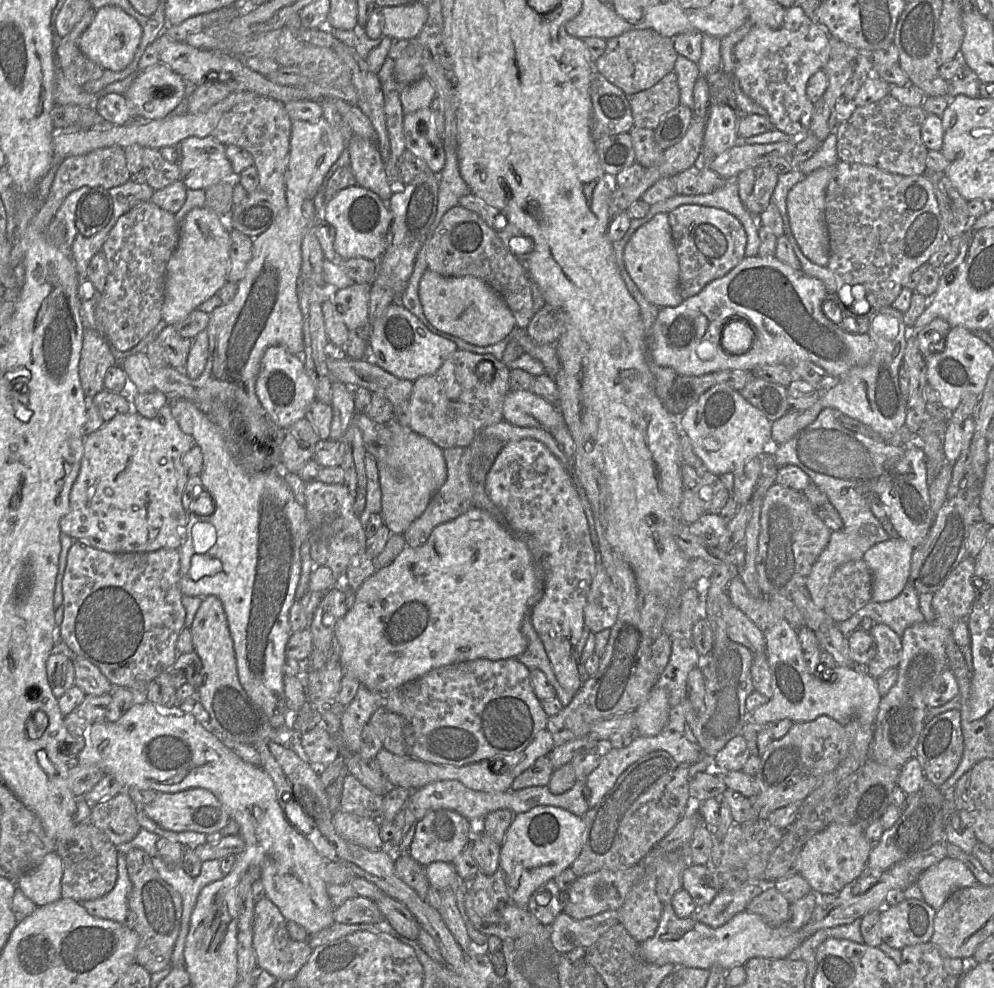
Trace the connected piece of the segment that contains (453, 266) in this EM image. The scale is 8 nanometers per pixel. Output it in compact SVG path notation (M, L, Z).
M457 205L443 215L430 239L426 262L427 268L439 275L473 276L487 283L504 299L519 328L526 329L535 314L525 264L505 247L497 233L475 212Z

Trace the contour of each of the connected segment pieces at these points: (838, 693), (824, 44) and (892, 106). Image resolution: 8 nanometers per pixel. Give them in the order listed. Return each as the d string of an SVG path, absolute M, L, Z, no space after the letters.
M782 619L764 631L766 653L771 674L772 696L766 704L748 713L748 720L757 723L772 723L782 719L795 722L815 720L818 716L827 715L843 726L852 718L867 718L874 723L879 703L882 699L876 680L866 672L867 665L852 667L837 666L828 681L816 674L811 674L804 659L804 650L798 639L797 629Z
M793 5L785 10L779 29L752 25L748 34L734 47L732 76L743 93L766 110L774 129L791 138L810 133L814 104L806 94L806 86L810 77L828 62L829 38L823 27L808 18L801 7Z
M886 95L879 101L866 106L856 107L850 118L838 124L835 129L837 135L837 155L840 161L859 163L877 167L885 172L902 176L922 175L926 166L928 149L922 142L921 127L926 113L923 108L910 107L901 104L898 100Z

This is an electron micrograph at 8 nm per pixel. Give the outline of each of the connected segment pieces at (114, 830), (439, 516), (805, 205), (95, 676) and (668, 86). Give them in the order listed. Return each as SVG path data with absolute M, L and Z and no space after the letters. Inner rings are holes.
M126 790L92 805L88 820L104 832L115 846L131 841L141 829L137 821L137 804Z
M450 447L443 452L447 466L446 481L434 494L422 515L404 532L408 546L415 548L425 544L436 526L457 518L473 507L473 485L470 477L472 452L468 447Z
M834 167L819 168L806 175L805 179L792 187L787 195L787 211L792 233L803 254L814 264L827 267L829 262L829 237L825 223L826 189L832 178Z
M72 656L72 661L75 669L75 685L80 687L86 695L111 693L114 686L97 666L78 656Z
M672 71L651 88L627 97L634 127L655 130L662 117L680 105L677 75Z

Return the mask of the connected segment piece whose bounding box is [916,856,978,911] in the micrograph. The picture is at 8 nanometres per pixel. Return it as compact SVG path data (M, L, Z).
M947 856L922 872L916 884L922 892L922 900L938 911L955 891L978 883L963 862Z

